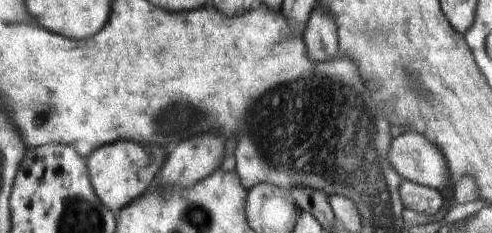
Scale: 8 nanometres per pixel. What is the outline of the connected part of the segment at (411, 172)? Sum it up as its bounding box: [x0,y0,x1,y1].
[387,133,450,191]

